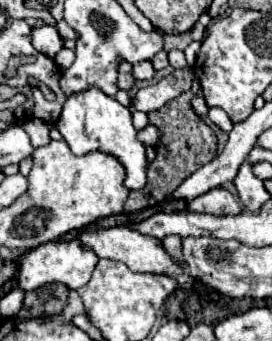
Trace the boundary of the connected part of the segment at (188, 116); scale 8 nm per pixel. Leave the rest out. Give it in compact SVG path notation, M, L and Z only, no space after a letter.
M192 90L190 92L184 92L182 96L170 100L168 104L164 104L160 110L154 110L154 112L148 114L150 124L160 130L160 142L158 142L158 148L156 148L156 158L148 166L148 170L150 170L148 184L142 190L130 192L130 196L128 196L126 204L124 204L124 212L126 214L140 212L146 206L154 206L154 204L162 202L190 174L194 174L200 166L208 164L216 156L216 134L192 110L192 106L190 106L192 96L194 96Z

